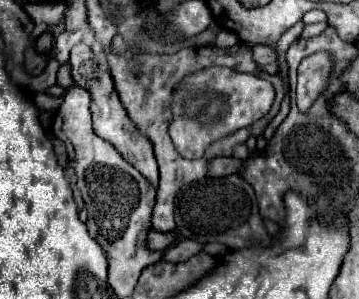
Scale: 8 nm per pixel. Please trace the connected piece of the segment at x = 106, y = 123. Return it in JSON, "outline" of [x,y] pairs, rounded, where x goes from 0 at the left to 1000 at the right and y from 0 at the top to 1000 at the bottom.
{"outline":[[[217,144],[217,151],[201,164],[189,211],[195,211],[195,224],[201,224],[201,231],[195,231],[195,251],[201,251],[201,264],[206,264],[206,284],[240,298],[240,304],[251,311],[251,324],[256,324],[256,358],[251,358],[251,371],[256,371],[262,438],[267,438],[284,465],[295,465],[301,478],[312,478],[312,485],[323,492],[323,505],[329,505],[362,552],[373,552],[373,559],[412,599],[412,612],[418,612],[423,625],[435,625],[435,619],[440,619],[440,552],[435,552],[435,532],[429,532],[423,478],[418,478],[401,452],[390,452],[390,438],[379,431],[379,418],[373,418],[368,398],[357,391],[345,351],[340,351],[334,331],[329,331],[329,311],[323,311],[323,298],[318,298],[312,258],[306,258],[301,244],[284,244],[256,197],[262,197],[262,191],[256,191],[256,164],[251,164],[245,151],[234,151],[234,144]]]}

